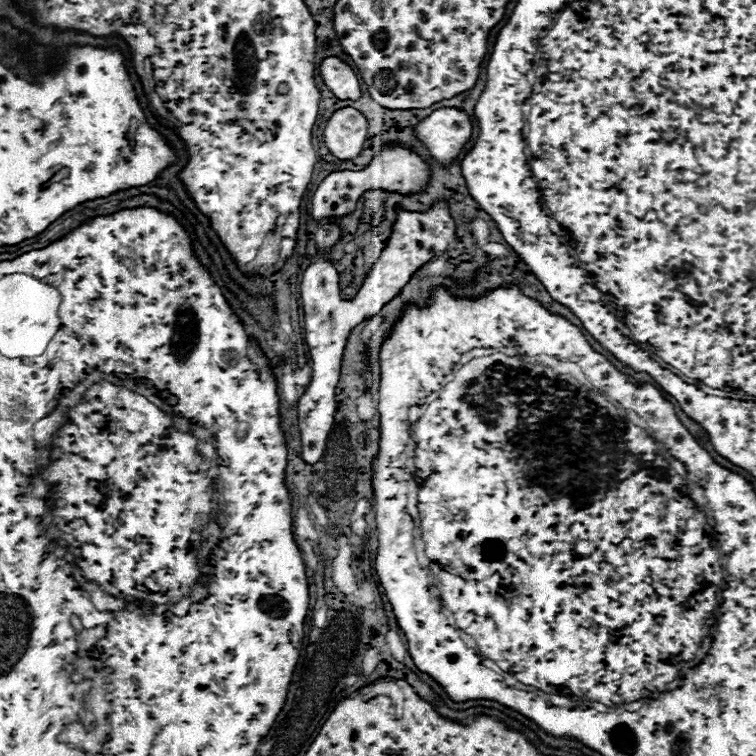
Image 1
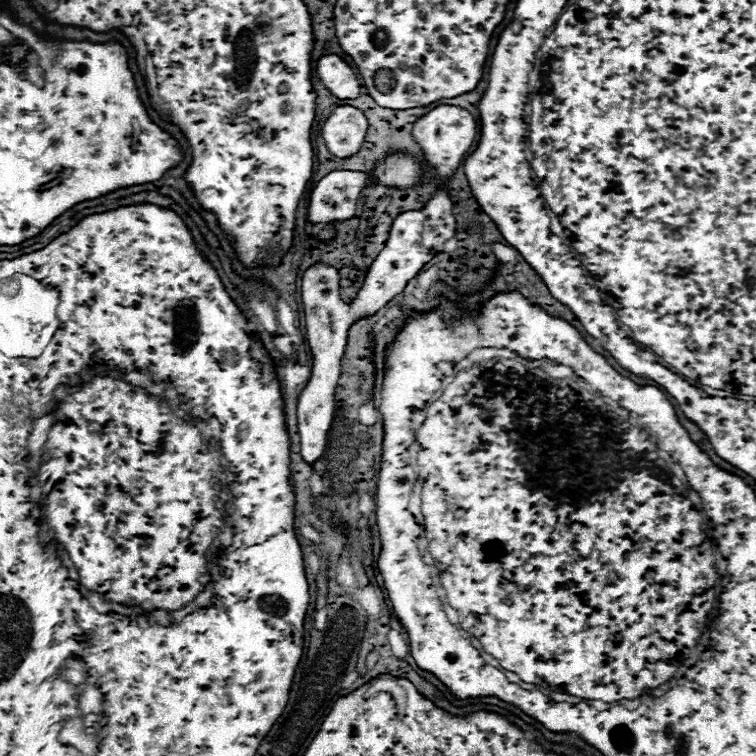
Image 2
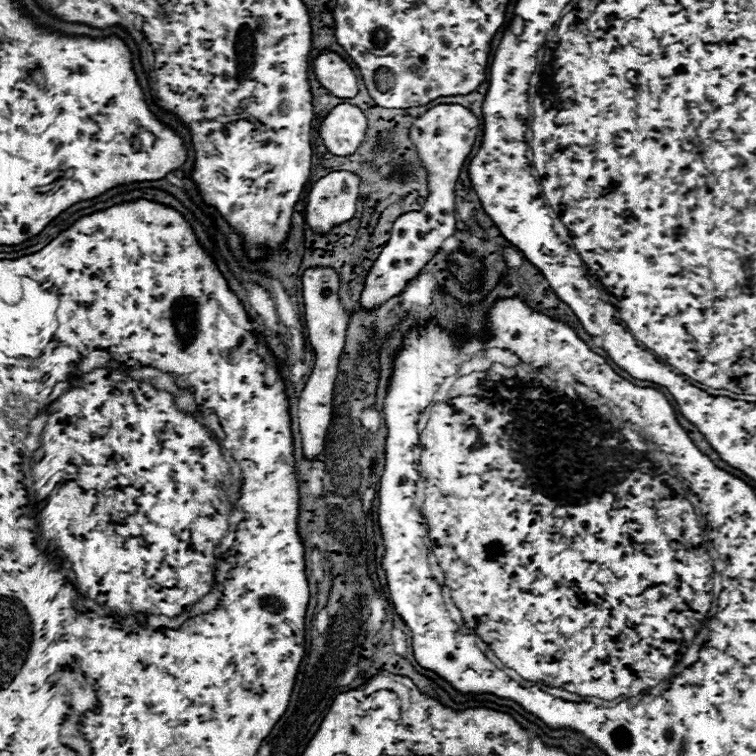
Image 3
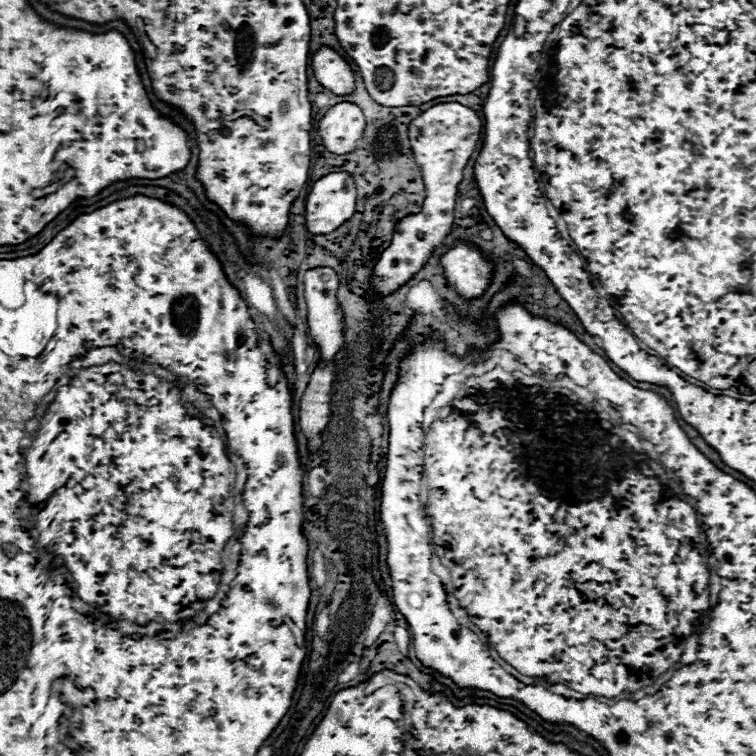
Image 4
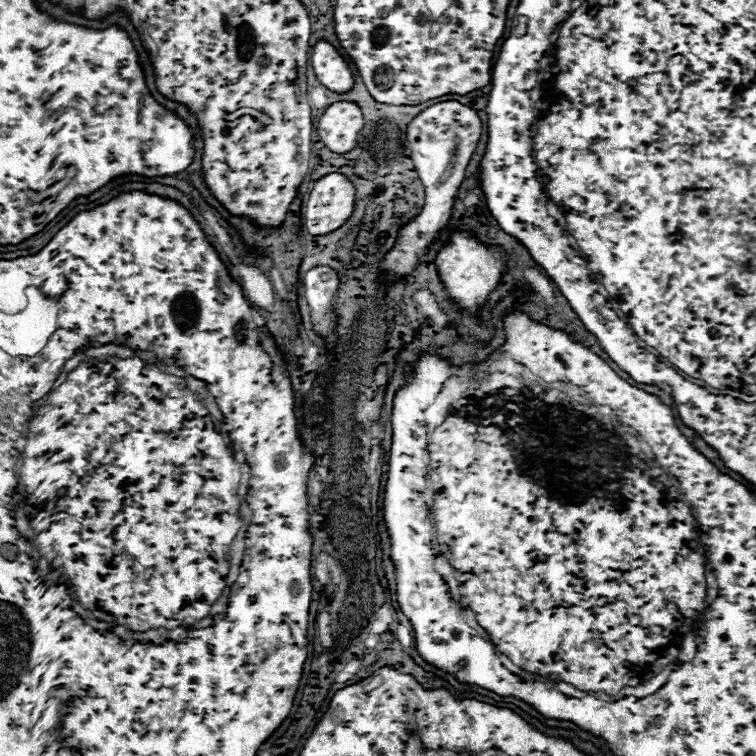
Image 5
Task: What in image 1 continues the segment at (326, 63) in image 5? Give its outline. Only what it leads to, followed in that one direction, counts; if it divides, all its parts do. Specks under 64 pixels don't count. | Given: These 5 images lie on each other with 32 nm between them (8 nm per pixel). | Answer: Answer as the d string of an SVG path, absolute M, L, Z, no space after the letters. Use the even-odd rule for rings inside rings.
M328 56L318 66L320 78L330 88L330 92L340 100L358 100L362 96L358 76L354 70L336 56Z

